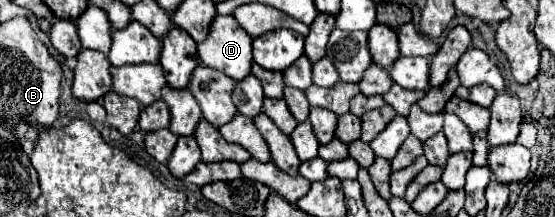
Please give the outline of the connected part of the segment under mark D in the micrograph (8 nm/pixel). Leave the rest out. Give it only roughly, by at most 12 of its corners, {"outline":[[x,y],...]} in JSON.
{"outline":[[216,16],[198,60],[244,80],[252,38],[234,16]]}

